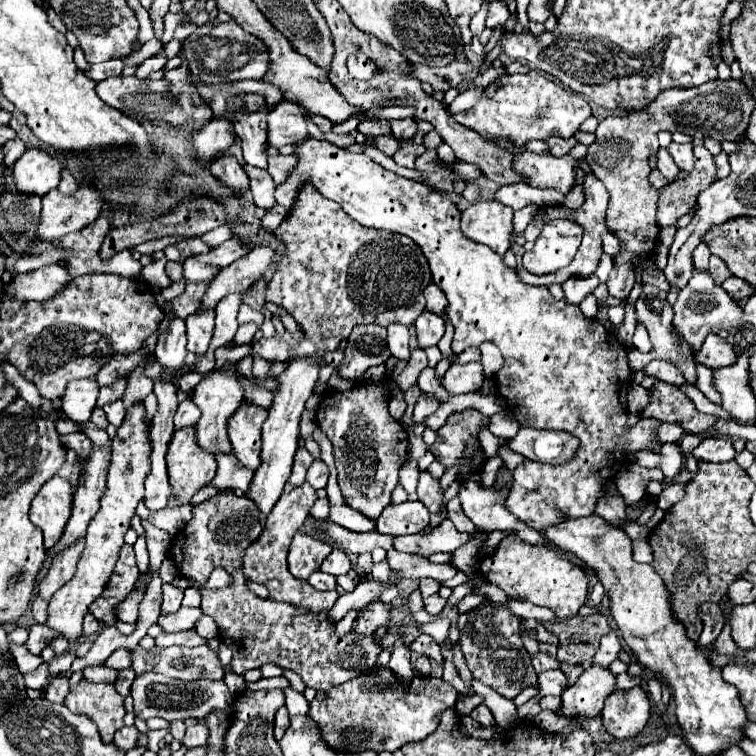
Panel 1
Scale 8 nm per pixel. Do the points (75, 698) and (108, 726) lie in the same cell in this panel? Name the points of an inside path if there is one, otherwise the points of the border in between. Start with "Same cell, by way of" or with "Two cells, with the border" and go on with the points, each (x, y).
Same cell, by way of (92, 710)

